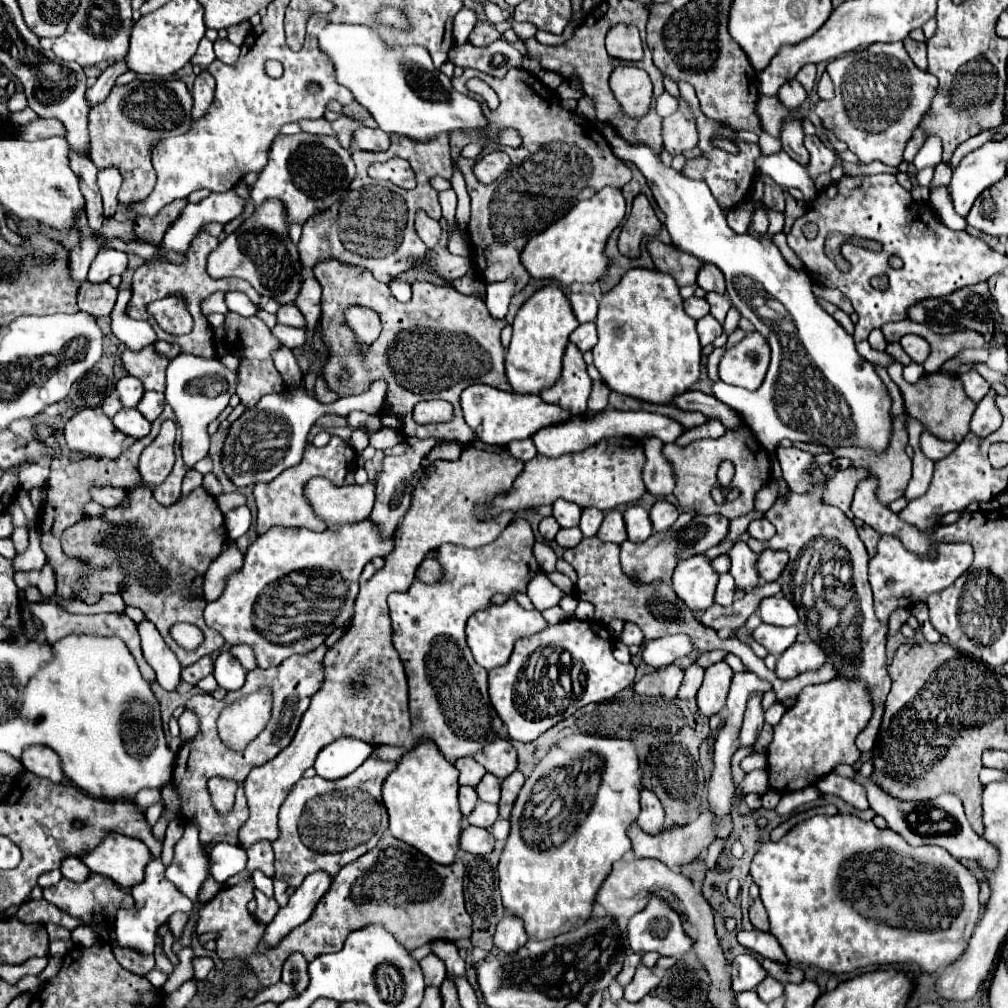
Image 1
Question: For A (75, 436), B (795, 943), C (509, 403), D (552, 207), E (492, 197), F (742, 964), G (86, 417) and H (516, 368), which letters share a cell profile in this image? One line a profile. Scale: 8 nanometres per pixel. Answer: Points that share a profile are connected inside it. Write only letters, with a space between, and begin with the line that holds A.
A G
B
C
D E
F
H

